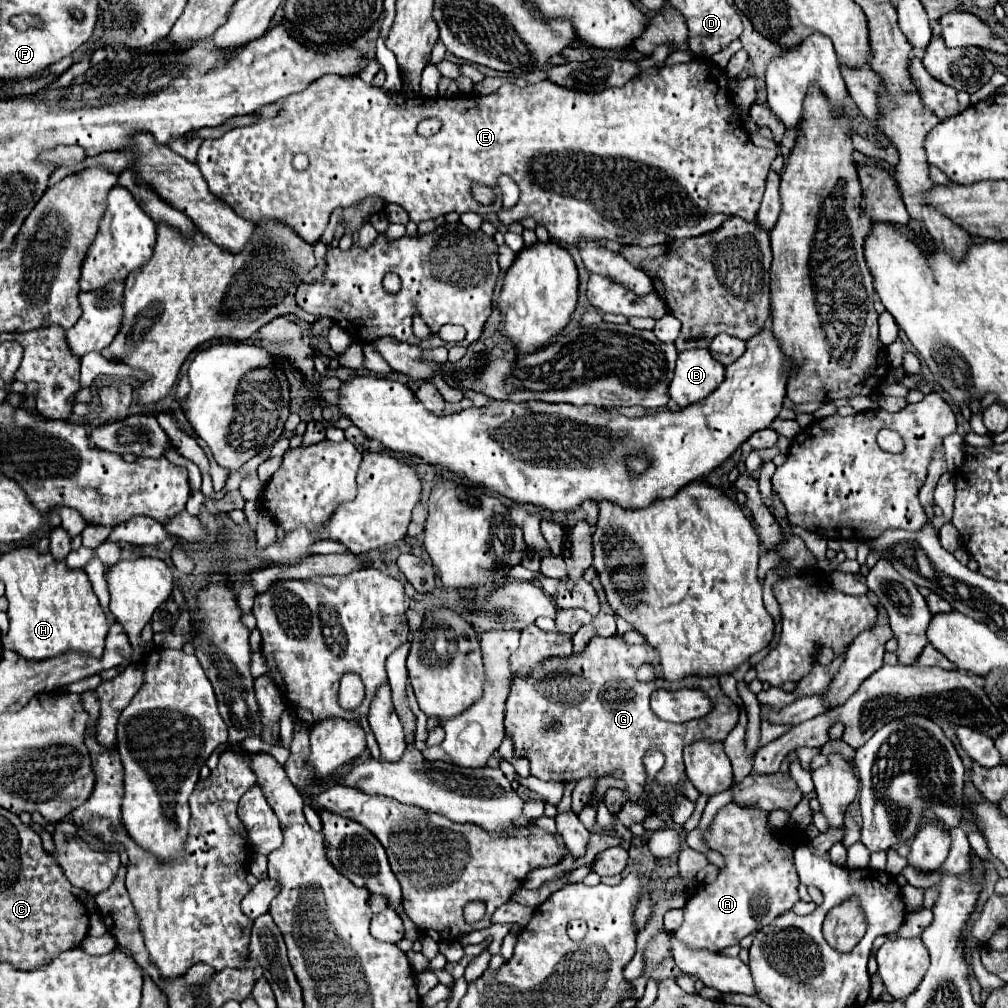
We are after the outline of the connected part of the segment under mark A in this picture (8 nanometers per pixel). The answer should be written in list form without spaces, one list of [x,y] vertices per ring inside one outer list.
[[[726,805],[718,811],[712,825],[704,833],[708,847],[722,853],[726,857],[726,867],[720,871],[718,879],[710,885],[702,885],[684,905],[684,921],[674,937],[694,949],[706,949],[718,953],[730,945],[738,945],[746,935],[760,931],[766,927],[774,917],[792,909],[792,905],[800,899],[798,897],[798,873],[794,871],[792,863],[792,849],[782,847],[782,835],[770,833],[766,827],[768,813],[756,807],[740,807],[740,805]]]

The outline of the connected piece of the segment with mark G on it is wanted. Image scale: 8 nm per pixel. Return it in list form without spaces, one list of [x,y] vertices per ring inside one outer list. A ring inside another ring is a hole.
[[[618,635],[612,637],[592,637],[584,653],[580,655],[570,655],[566,659],[548,659],[542,667],[536,667],[534,671],[526,671],[526,675],[516,675],[512,681],[512,689],[506,701],[506,733],[512,735],[514,739],[514,755],[518,751],[526,751],[526,757],[530,759],[530,775],[544,779],[544,781],[580,781],[580,779],[600,779],[606,775],[612,775],[614,771],[620,771],[620,779],[626,783],[624,793],[628,795],[628,803],[642,803],[648,811],[656,811],[656,807],[662,803],[668,813],[672,813],[672,797],[670,789],[674,789],[674,795],[684,795],[682,793],[682,783],[686,777],[684,763],[682,763],[682,749],[694,741],[724,741],[728,733],[736,727],[738,723],[738,707],[732,703],[730,697],[724,695],[724,691],[718,685],[718,679],[706,679],[702,683],[702,691],[710,697],[712,701],[712,711],[704,717],[686,721],[686,723],[666,723],[658,719],[652,709],[650,709],[650,695],[656,689],[670,689],[676,691],[684,687],[686,683],[666,683],[660,677],[660,667],[658,667],[658,653],[650,645],[626,645],[620,641]],[[650,663],[656,671],[654,681],[638,681],[636,671],[644,665]],[[544,719],[558,719],[560,729],[558,731],[544,731]],[[650,751],[662,751],[666,757],[666,763],[662,771],[656,773],[656,783],[662,789],[662,799],[652,791],[646,791],[648,777],[646,777],[646,767],[644,767],[644,755]]]

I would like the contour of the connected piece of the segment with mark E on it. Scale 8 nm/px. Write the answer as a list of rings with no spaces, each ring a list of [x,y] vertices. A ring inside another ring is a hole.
[[[690,59],[686,63],[668,65],[668,67],[662,67],[660,73],[656,73],[656,75],[650,75],[650,77],[638,79],[638,81],[628,81],[622,87],[610,87],[608,91],[602,91],[598,95],[586,95],[580,91],[566,91],[554,83],[540,81],[540,83],[524,85],[524,87],[514,85],[514,83],[504,83],[496,93],[478,95],[478,97],[476,95],[460,95],[460,97],[450,97],[450,99],[422,97],[422,95],[406,97],[402,91],[400,93],[382,91],[380,87],[364,83],[360,77],[358,79],[342,79],[340,75],[324,75],[324,77],[312,81],[304,91],[288,95],[282,101],[282,111],[276,117],[260,119],[260,121],[246,125],[246,127],[234,127],[234,129],[226,131],[220,139],[204,139],[198,149],[196,165],[200,167],[202,177],[206,179],[210,193],[214,197],[222,199],[224,203],[228,203],[242,219],[248,219],[252,223],[260,223],[260,221],[268,221],[268,219],[284,223],[296,235],[300,235],[306,243],[316,243],[320,239],[320,235],[326,229],[328,219],[336,207],[352,207],[368,197],[380,197],[386,205],[396,203],[402,209],[406,209],[406,213],[410,215],[410,221],[414,221],[416,225],[426,219],[436,219],[440,215],[446,215],[450,211],[456,211],[456,213],[496,211],[504,225],[520,223],[522,219],[532,217],[538,225],[546,227],[546,231],[550,233],[550,239],[562,247],[578,245],[580,241],[602,241],[602,239],[612,239],[612,241],[618,241],[620,245],[636,243],[636,245],[644,247],[650,243],[664,243],[666,239],[704,235],[704,231],[714,231],[714,227],[720,227],[720,223],[726,215],[738,215],[742,219],[756,219],[760,199],[764,193],[764,181],[766,181],[770,163],[776,157],[776,151],[752,145],[750,135],[744,129],[744,123],[742,121],[734,121],[734,123],[728,121],[730,111],[732,111],[732,97],[726,87],[726,73],[724,73],[724,69],[714,65],[710,59]],[[430,117],[440,119],[442,129],[432,137],[418,135],[416,133],[418,123],[422,119],[430,119]],[[296,153],[304,153],[310,159],[308,169],[296,171],[292,167],[292,157]],[[502,173],[510,175],[520,187],[520,201],[516,203],[516,207],[510,209],[510,213],[502,211],[502,199],[500,199],[500,191],[498,191],[498,177]],[[474,183],[482,183],[482,185],[492,187],[494,195],[498,191],[496,201],[490,205],[478,203],[470,191],[470,187]]]

